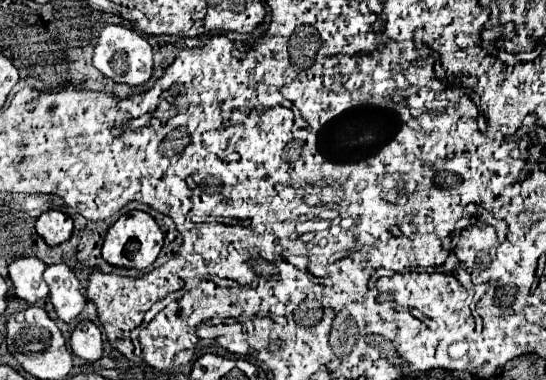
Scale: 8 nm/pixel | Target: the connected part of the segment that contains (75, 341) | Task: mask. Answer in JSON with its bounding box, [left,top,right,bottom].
[70,321,104,361]

